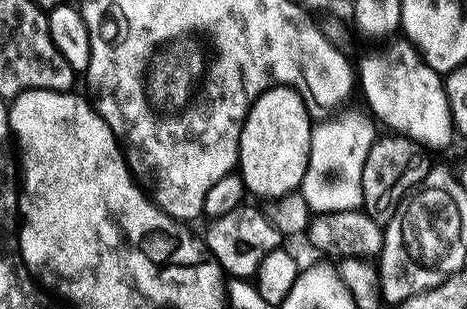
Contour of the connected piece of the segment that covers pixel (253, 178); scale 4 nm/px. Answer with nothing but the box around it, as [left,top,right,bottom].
[238,84,313,198]

